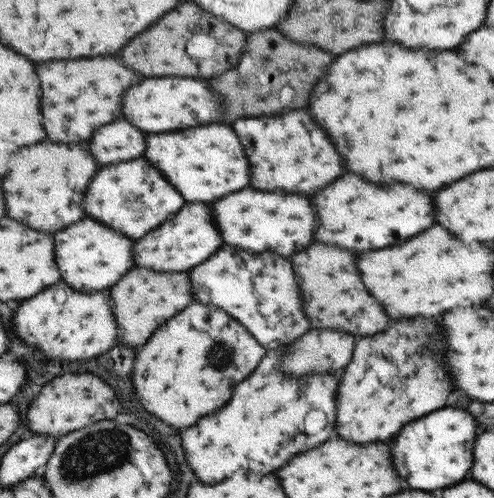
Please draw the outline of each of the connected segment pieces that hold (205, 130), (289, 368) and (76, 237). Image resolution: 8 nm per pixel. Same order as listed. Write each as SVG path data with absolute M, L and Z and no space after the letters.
M212 123L197 127L170 131L165 133L148 133L146 136L146 152L142 157L150 160L154 166L164 172L164 176L184 194L188 202L214 202L228 192L238 192L250 186L250 162L244 154L244 146L240 144L240 137L236 135L232 126L228 124Z
M311 328L306 334L300 336L300 338L296 338L293 342L285 345L286 354L282 358L280 369L286 371L286 373L294 373L294 375L341 372L352 360L357 339L358 337L355 334L339 331L338 329Z
M82 220L56 234L56 262L62 280L76 290L102 290L114 286L126 272L134 268L134 239L96 220Z

